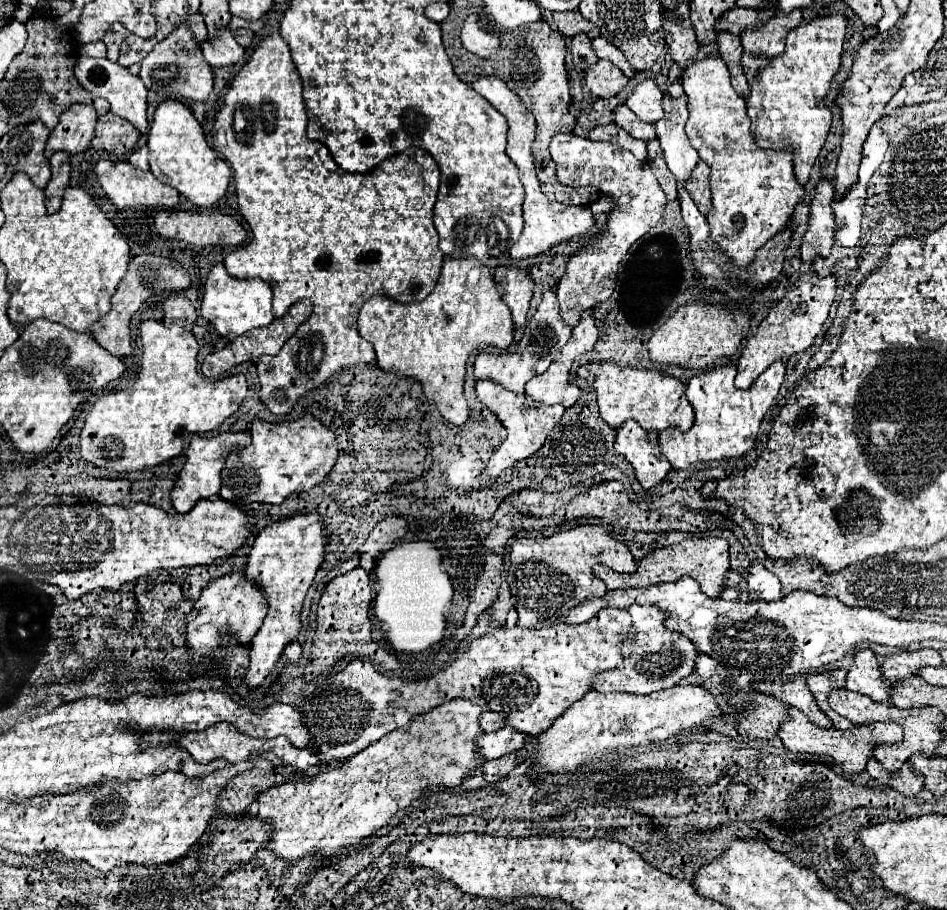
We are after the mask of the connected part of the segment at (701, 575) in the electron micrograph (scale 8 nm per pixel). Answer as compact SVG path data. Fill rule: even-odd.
M692 537L692 539L684 539L682 543L674 543L674 545L668 545L668 547L662 547L662 549L654 549L650 555L646 555L638 563L638 569L632 575L616 573L616 571L608 569L606 565L594 567L596 577L602 579L608 589L648 587L648 585L678 581L682 575L690 575L692 579L698 581L702 593L706 593L708 597L720 597L720 591L724 589L728 571L730 571L728 543L724 539L718 539L718 537Z

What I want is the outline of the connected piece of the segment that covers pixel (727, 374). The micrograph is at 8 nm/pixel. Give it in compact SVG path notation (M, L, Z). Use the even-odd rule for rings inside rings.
M772 363L766 373L752 383L750 389L738 391L734 387L734 365L716 367L708 373L700 373L688 381L686 397L696 411L696 421L690 431L682 433L679 429L666 429L659 433L658 446L662 455L670 461L672 469L688 469L690 465L710 463L730 457L740 457L748 449L752 449L760 421L764 419L768 407L772 405L782 379L784 379L784 363Z

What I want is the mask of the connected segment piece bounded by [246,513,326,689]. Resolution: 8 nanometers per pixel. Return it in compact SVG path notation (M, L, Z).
M298 513L296 517L264 527L256 535L254 547L248 555L246 577L254 581L262 591L262 595L266 597L268 615L264 617L264 623L260 631L254 635L250 645L250 667L246 673L248 689L256 689L262 685L262 681L276 667L286 645L298 637L302 629L300 623L302 601L316 577L318 567L324 561L324 545L326 545L324 523L316 513L308 513L308 515Z

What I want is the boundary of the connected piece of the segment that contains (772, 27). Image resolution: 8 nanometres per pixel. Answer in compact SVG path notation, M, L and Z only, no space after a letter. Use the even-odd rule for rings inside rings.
M776 7L776 17L774 19L770 19L766 25L748 27L742 33L742 37L740 37L742 47L752 57L762 55L766 59L774 59L784 49L786 33L790 33L790 29L796 29L796 25L800 25L800 21L802 21L802 11L796 9L792 13L782 13Z

